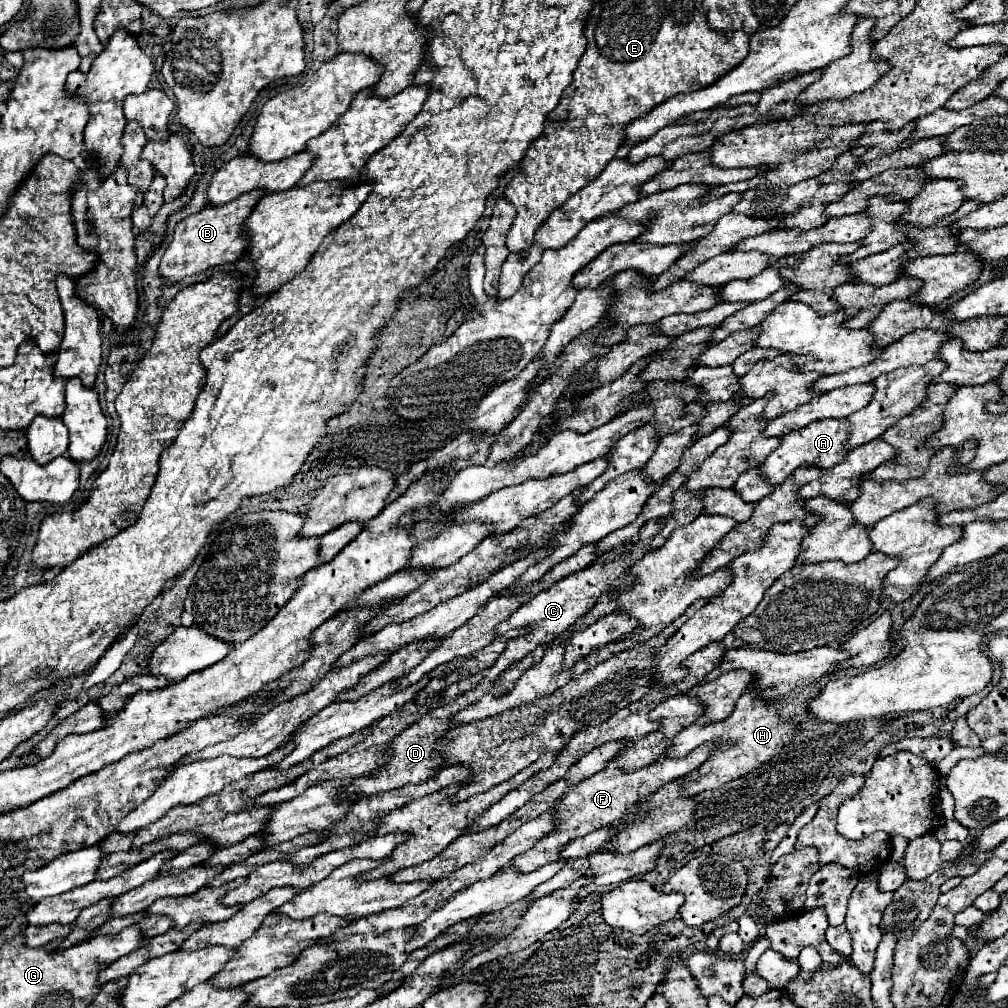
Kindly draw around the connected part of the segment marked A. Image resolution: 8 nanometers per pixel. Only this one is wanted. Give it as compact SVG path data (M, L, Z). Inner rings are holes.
M819 420L803 430L795 430L783 436L781 446L767 456L767 460L761 464L761 472L767 474L771 484L781 484L793 470L799 466L815 464L821 470L827 470L831 466L837 466L837 462L843 462L845 454L849 452L845 442L849 440L849 422L847 420Z

